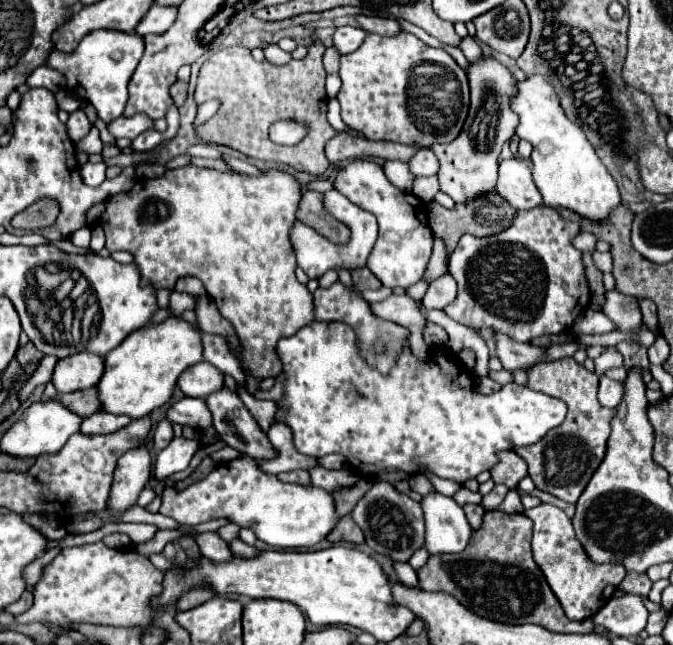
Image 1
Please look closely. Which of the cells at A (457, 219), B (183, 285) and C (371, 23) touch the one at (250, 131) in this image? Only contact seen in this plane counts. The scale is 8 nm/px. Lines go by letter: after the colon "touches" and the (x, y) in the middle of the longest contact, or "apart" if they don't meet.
A: apart
B: apart
C: apart

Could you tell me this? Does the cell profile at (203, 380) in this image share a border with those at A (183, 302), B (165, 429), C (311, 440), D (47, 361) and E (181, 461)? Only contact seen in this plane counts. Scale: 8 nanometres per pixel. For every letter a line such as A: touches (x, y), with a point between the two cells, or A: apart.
A: apart
B: apart
C: apart
D: apart
E: apart

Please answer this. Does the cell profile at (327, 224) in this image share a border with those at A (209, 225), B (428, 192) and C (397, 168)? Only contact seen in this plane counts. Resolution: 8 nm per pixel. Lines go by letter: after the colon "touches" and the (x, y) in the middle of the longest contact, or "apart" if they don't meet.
A: touches (297, 205)
B: apart
C: apart

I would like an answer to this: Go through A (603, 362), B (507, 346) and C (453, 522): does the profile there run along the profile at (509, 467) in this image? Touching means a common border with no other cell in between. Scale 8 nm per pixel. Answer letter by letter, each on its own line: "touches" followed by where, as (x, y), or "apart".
A: apart
B: apart
C: apart

